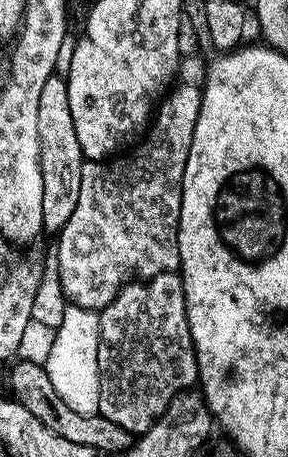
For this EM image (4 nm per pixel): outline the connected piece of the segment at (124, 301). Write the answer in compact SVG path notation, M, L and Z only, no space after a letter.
M161 271L145 281L131 281L108 306L103 307L100 321L100 405L98 414L116 421L120 429L131 433L147 431L164 413L164 409L184 390L198 383L198 362L192 333L186 316L186 294L178 271Z

